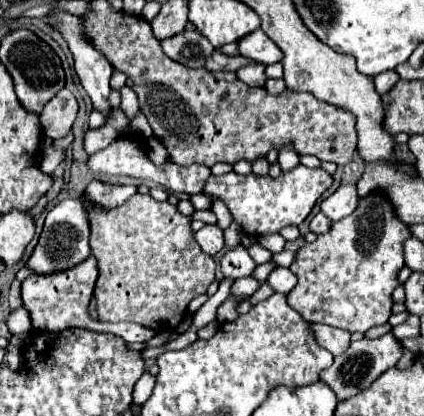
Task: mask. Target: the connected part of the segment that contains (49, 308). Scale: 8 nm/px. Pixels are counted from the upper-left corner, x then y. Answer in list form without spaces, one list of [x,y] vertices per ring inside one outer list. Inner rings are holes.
[[[88,257],[84,263],[78,263],[76,267],[70,267],[68,271],[56,273],[56,275],[30,275],[22,283],[22,301],[24,307],[30,311],[32,327],[36,331],[62,331],[66,327],[82,327],[82,329],[92,329],[100,333],[114,333],[128,343],[140,343],[140,341],[150,341],[156,331],[150,327],[140,327],[138,323],[104,323],[96,321],[88,315],[88,305],[90,305],[90,295],[94,291],[98,279],[98,267],[96,259]]]

